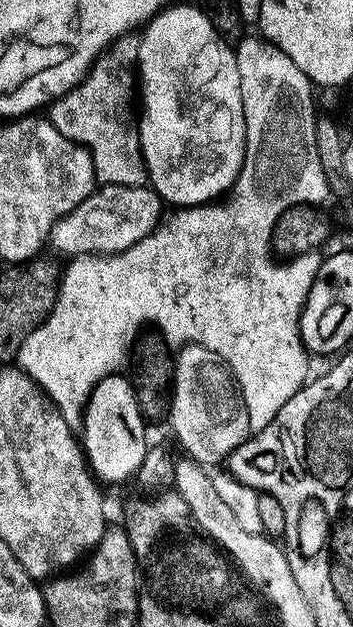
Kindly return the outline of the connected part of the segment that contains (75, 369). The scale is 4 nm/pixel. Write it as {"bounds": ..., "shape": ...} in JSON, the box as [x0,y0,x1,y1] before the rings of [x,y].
{"bounds":[16,38,331,433],"shape":[[[238,38],[235,43],[237,73],[239,75],[239,87],[241,88],[241,100],[243,101],[243,113],[245,114],[245,160],[241,166],[239,177],[233,183],[233,186],[229,188],[223,201],[210,201],[199,207],[187,207],[178,210],[176,213],[173,213],[177,215],[170,217],[169,224],[163,221],[158,223],[157,230],[150,233],[147,237],[143,237],[143,241],[131,245],[127,250],[120,251],[117,255],[86,255],[74,258],[70,262],[73,264],[66,271],[63,271],[63,274],[60,276],[57,288],[57,300],[49,314],[46,315],[45,322],[38,325],[25,338],[23,345],[19,349],[16,362],[19,364],[20,370],[26,373],[32,372],[33,363],[38,363],[37,371],[41,376],[36,376],[35,382],[45,392],[49,402],[62,413],[70,413],[69,411],[80,412],[88,402],[89,394],[93,391],[93,386],[100,379],[106,379],[107,376],[122,370],[121,359],[128,360],[130,358],[131,348],[139,335],[137,330],[145,322],[157,323],[158,329],[165,331],[161,333],[163,333],[163,338],[170,348],[177,349],[186,343],[197,343],[200,347],[211,349],[211,353],[215,353],[221,358],[222,364],[231,372],[240,394],[243,396],[243,402],[246,408],[248,408],[250,432],[256,433],[262,431],[269,424],[270,419],[273,418],[273,414],[276,411],[280,411],[282,405],[306,382],[307,375],[304,375],[304,371],[307,353],[303,348],[299,336],[301,308],[305,305],[305,298],[311,289],[313,278],[317,275],[318,269],[321,268],[322,256],[317,253],[299,255],[285,261],[289,263],[276,263],[273,260],[272,253],[269,252],[269,247],[271,248],[271,244],[273,243],[273,230],[281,214],[288,207],[321,205],[321,202],[327,197],[330,198],[331,195],[329,180],[325,178],[323,169],[319,165],[317,149],[313,146],[310,132],[307,130],[307,127],[301,124],[301,119],[297,116],[297,108],[300,108],[303,103],[299,99],[299,92],[311,91],[309,80],[306,79],[303,72],[285,54],[270,46],[264,38],[245,38]]]}

